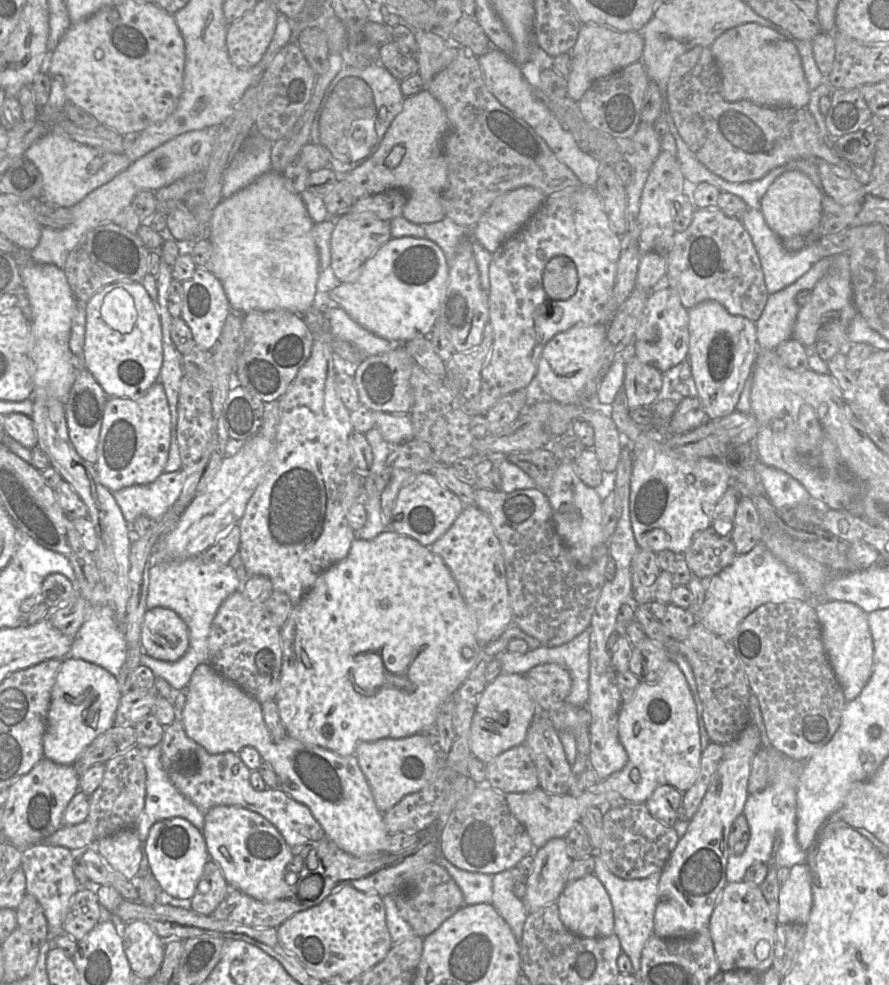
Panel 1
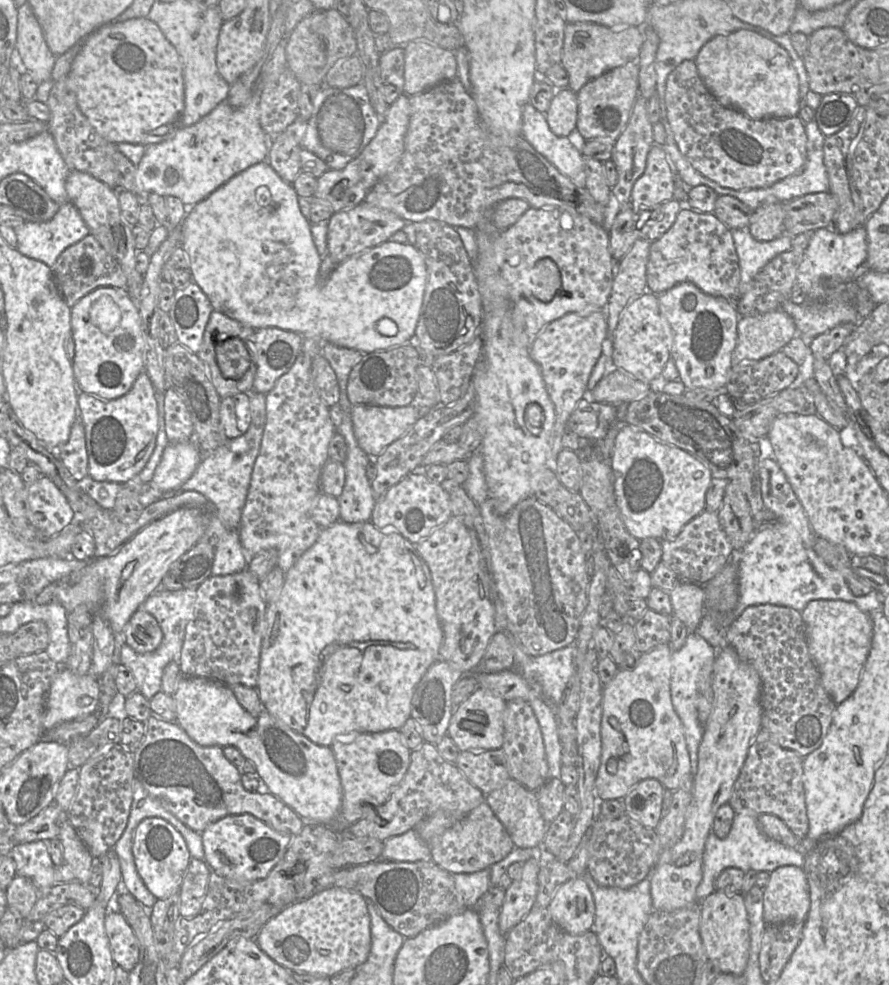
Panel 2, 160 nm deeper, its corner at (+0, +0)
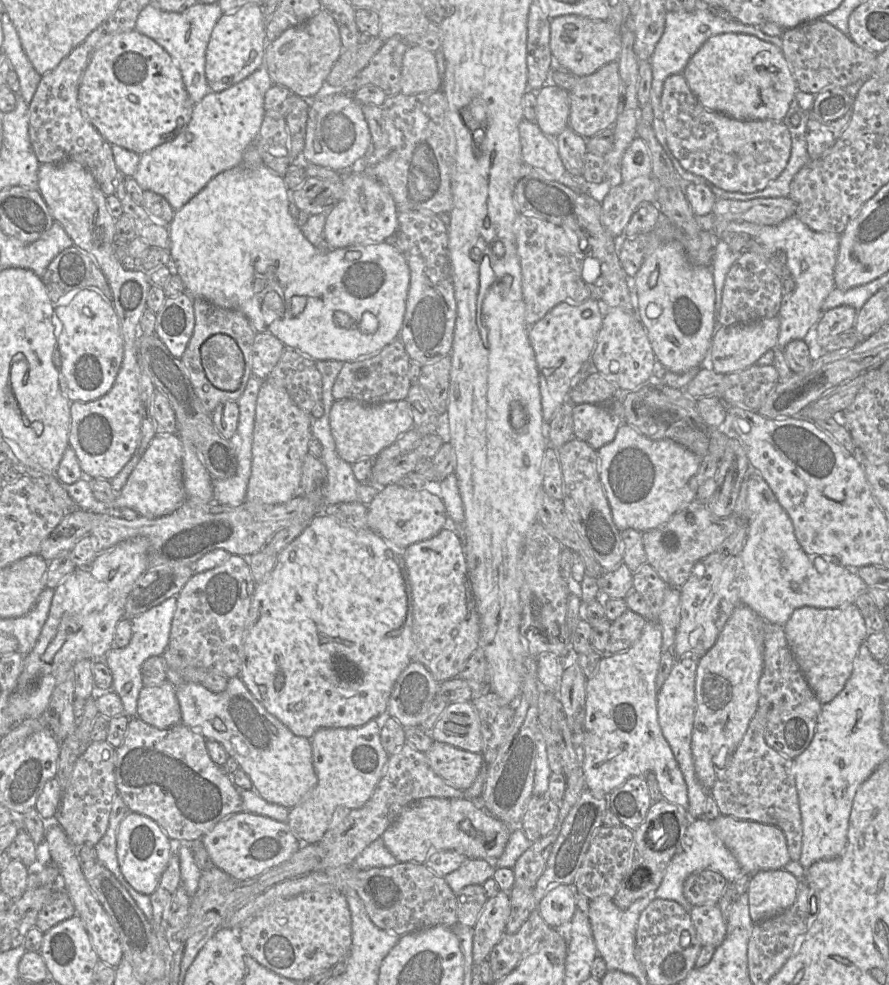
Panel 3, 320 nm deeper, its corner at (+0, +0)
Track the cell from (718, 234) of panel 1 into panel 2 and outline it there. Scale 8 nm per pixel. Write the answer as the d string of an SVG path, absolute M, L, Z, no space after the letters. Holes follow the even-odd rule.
M683 206L672 227L660 238L651 242L646 279L648 289L657 295L678 283L691 282L707 294L735 302L740 295L741 273L732 231L714 213L701 213Z

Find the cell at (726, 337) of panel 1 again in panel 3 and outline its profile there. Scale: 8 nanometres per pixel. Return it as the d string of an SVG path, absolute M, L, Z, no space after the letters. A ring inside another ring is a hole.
M667 242L645 257L631 285L636 294L635 313L647 332L656 360L674 373L703 366L718 326L711 267L693 265L677 242Z

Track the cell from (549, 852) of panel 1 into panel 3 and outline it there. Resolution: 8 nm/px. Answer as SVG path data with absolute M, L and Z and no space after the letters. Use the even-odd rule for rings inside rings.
M499 891L485 903L475 926L473 926L472 958L474 965L488 959L492 948L505 933L510 915L509 893Z

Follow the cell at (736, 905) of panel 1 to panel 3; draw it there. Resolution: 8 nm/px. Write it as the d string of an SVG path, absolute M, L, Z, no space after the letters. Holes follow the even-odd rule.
M717 903L692 907L689 913L702 946L717 948L722 944L727 924Z

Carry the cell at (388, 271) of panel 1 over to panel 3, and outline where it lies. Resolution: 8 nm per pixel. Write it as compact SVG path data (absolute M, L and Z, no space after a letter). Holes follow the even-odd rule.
M236 166L232 169L223 171L213 177L207 185L197 193L193 198L191 198L181 209L175 211L175 215L172 221L168 225L169 235L170 235L170 254L172 258L172 267L182 278L185 291L188 292L191 296L196 298L201 298L206 301L209 301L219 307L234 309L242 312L251 322L252 326L256 332L267 332L271 333L277 337L285 346L290 346L297 348L304 355L312 358L313 360L339 360L339 361L356 361L362 360L365 358L372 357L376 355L381 349L392 342L393 340L399 338L399 333L402 327L403 318L406 310L406 300L408 295L408 288L410 284L410 269L402 253L393 245L387 244L386 242L379 243L367 243L361 245L353 245L345 248L331 248L327 251L320 251L316 246L314 246L310 241L308 241L303 235L300 227L295 223L294 218L289 213L289 204L291 202L290 198L291 190L287 188L284 177L282 175L272 172L266 166L259 166L257 168L246 168L245 166Z

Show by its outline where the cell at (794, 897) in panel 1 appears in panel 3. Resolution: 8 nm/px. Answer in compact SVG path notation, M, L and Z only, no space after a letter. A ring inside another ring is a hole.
M783 869L753 874L747 890L752 921L761 922L789 908L796 900L800 881Z

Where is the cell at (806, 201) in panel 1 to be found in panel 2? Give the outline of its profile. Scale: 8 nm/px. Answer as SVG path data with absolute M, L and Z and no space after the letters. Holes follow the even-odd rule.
M763 203L753 211L748 229L758 241L771 241L785 234L783 203Z

